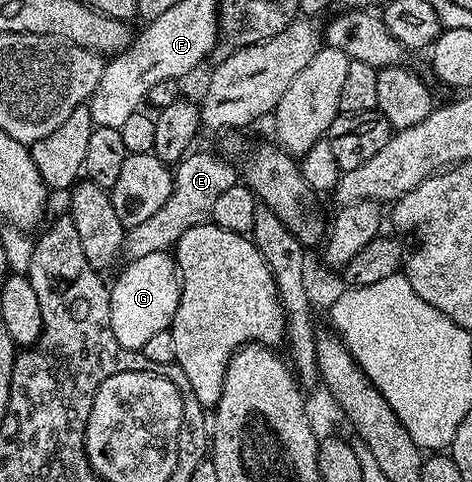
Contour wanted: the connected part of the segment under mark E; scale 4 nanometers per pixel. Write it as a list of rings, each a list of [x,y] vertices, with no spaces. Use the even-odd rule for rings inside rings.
[[[193,150],[176,163],[171,198],[163,202],[159,214],[151,214],[147,222],[139,222],[139,226],[130,228],[125,233],[123,252],[129,260],[143,258],[155,252],[169,252],[176,245],[177,239],[187,230],[191,230],[191,226],[199,226],[212,217],[215,202],[219,202],[219,197],[226,190],[231,190],[231,186],[239,180],[238,169],[234,165],[232,168],[228,159],[214,152]]]

